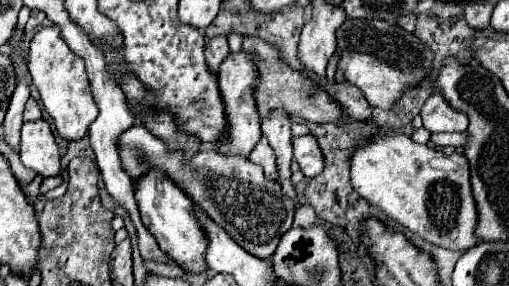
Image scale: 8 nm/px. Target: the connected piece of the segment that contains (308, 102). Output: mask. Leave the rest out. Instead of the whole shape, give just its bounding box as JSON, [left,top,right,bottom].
[242,36,348,124]

